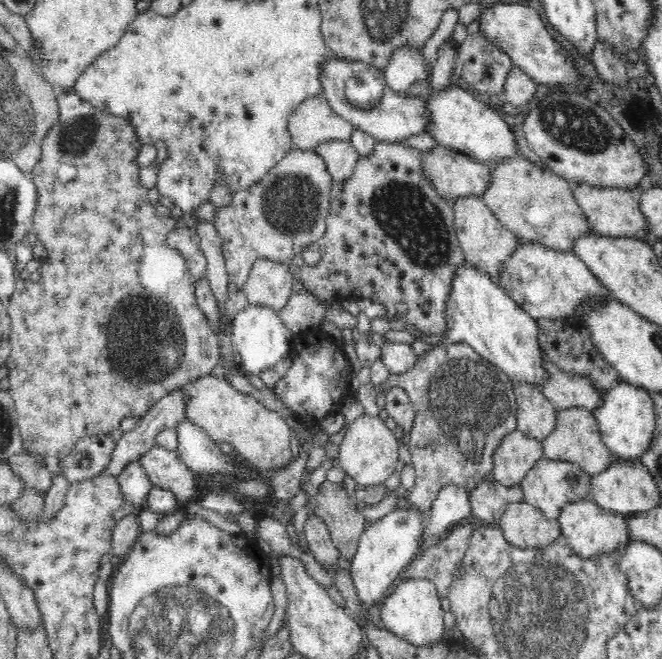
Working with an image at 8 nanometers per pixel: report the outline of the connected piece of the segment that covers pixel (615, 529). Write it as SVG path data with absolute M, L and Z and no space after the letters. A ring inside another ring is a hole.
M580 499L571 505L566 505L560 513L557 521L561 526L563 542L566 543L578 557L583 559L595 559L599 556L622 553L631 541L626 516L617 514L612 510L606 510L592 499Z

